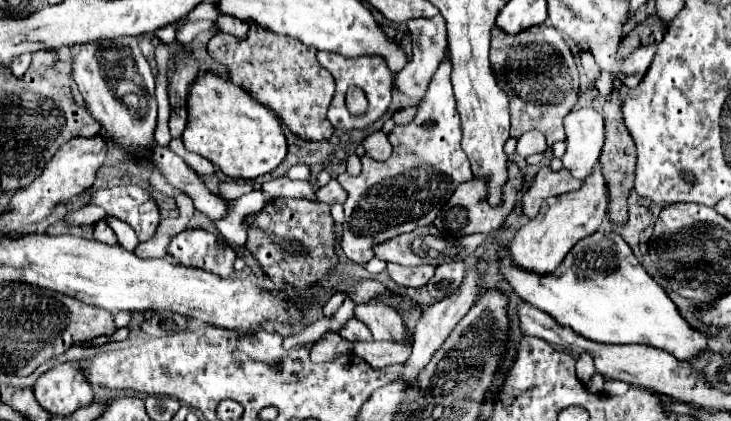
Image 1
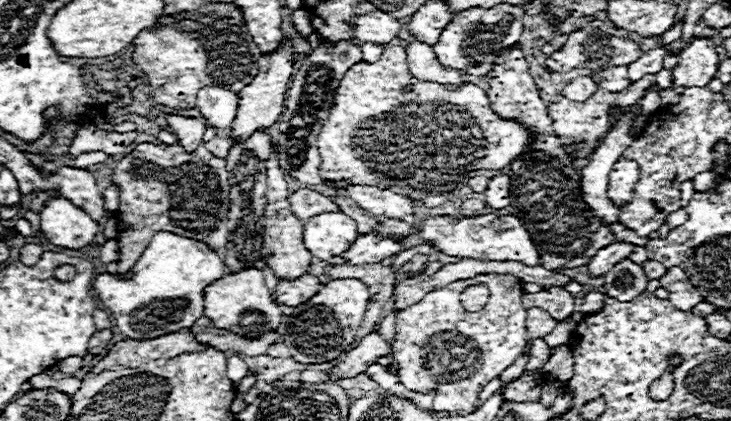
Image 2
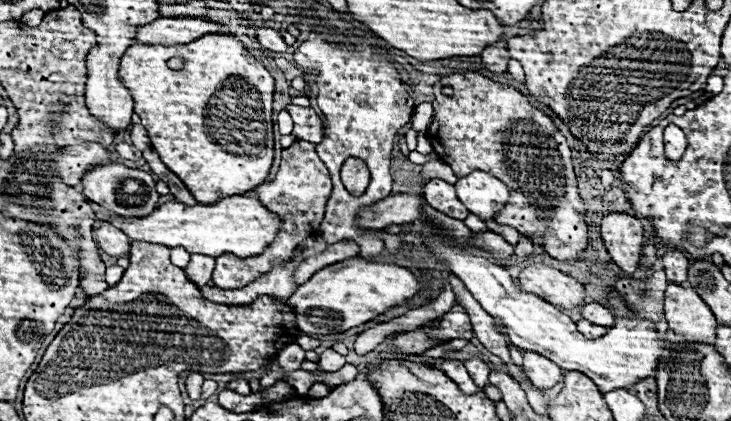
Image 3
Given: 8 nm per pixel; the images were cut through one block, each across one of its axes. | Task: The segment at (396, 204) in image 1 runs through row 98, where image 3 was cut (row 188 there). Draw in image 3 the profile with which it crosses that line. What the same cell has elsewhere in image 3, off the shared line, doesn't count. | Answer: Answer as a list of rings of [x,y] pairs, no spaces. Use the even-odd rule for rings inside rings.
[[[434,178],[434,180],[426,182],[422,186],[422,194],[432,208],[436,208],[436,210],[440,210],[440,212],[444,212],[456,220],[466,220],[466,216],[470,214],[468,208],[458,200],[454,186],[444,182],[444,180]]]

